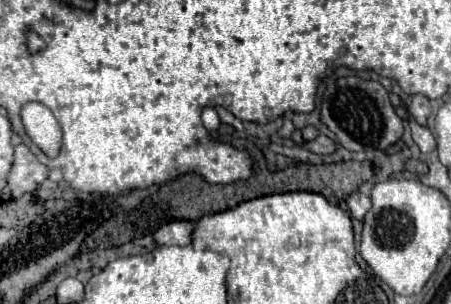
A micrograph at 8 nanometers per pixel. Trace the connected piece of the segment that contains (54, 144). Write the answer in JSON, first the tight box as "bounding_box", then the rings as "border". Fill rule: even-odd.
{"bounding_box":[21,103,61,157],"border":[[[29,103],[21,111],[21,119],[25,125],[27,135],[31,141],[47,155],[57,157],[61,149],[61,135],[59,135],[59,123],[51,111],[39,111],[37,103]]]}

